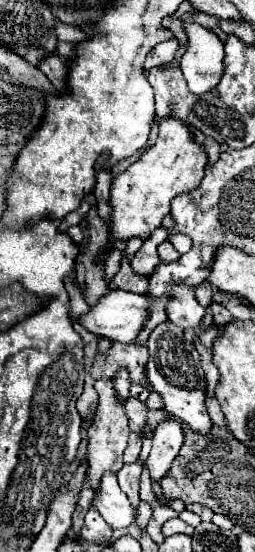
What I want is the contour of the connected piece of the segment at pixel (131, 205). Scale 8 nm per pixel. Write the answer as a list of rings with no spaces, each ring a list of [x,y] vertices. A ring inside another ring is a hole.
[[[161,119],[157,143],[143,151],[143,155],[127,171],[113,179],[109,199],[111,241],[129,241],[133,237],[143,241],[149,239],[151,233],[161,227],[163,217],[171,211],[171,199],[183,193],[191,193],[201,185],[205,165],[207,155],[203,147],[195,143],[191,129],[181,119]]]

